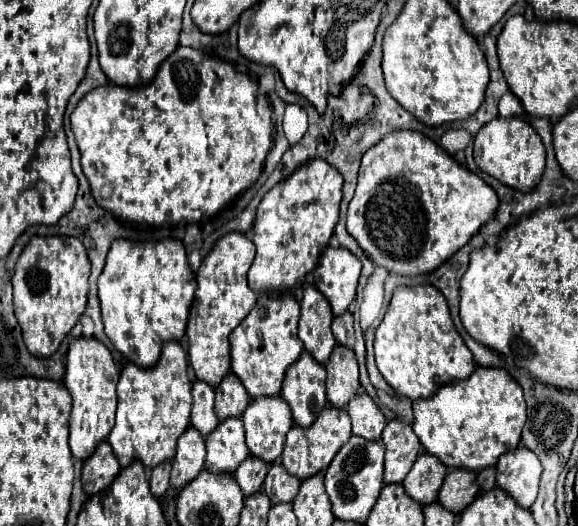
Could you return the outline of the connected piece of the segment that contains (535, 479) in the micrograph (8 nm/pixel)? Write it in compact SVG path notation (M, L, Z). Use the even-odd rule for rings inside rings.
M519 446L515 452L507 452L499 458L497 462L497 486L507 490L523 508L531 508L531 504L537 498L537 490L539 490L539 478L541 478L541 462L535 456L535 452Z

